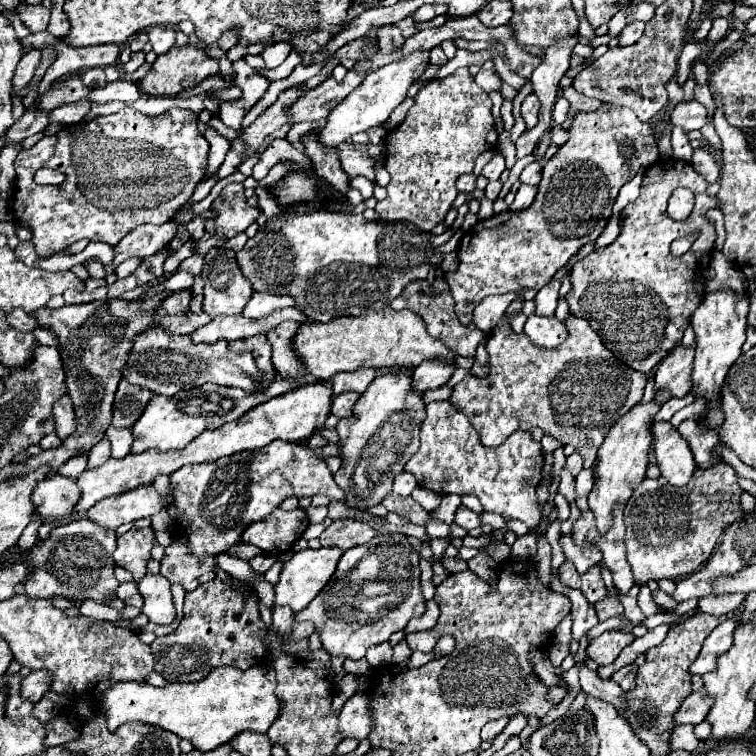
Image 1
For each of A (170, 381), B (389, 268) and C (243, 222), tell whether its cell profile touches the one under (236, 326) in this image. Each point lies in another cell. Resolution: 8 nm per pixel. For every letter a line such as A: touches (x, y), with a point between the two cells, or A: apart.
A: touches (207, 342)
B: touches (303, 313)
C: apart

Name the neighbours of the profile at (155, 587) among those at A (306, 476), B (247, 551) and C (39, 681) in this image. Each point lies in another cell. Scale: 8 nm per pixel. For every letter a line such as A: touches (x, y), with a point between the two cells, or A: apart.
A: touches (165, 577)
B: apart
C: apart

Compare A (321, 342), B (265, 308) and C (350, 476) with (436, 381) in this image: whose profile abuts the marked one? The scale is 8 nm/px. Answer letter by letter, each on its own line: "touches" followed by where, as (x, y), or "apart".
A: touches (432, 359)
B: apart
C: touches (411, 386)

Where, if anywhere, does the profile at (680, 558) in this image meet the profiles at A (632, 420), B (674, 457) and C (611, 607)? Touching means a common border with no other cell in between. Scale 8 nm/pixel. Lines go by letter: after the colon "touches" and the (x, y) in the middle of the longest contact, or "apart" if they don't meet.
A: touches (634, 489)
B: touches (686, 483)
C: apart

